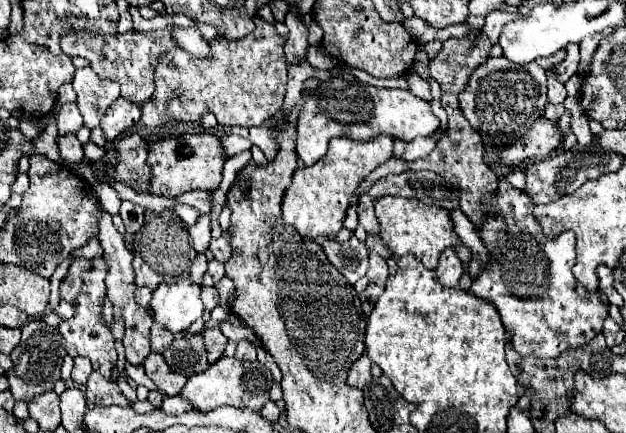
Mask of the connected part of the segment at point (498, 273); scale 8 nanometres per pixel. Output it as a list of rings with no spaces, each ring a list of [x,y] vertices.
[[[498,179],[498,183],[500,187],[494,207],[500,209],[502,215],[494,219],[486,219],[480,229],[480,239],[490,251],[490,261],[488,267],[484,267],[484,271],[472,281],[472,293],[476,297],[490,301],[496,307],[504,327],[512,331],[512,347],[520,355],[536,355],[542,359],[558,357],[568,349],[586,345],[588,341],[592,341],[592,337],[596,337],[602,331],[602,323],[608,317],[608,305],[602,303],[600,295],[596,293],[590,293],[584,299],[576,293],[576,279],[572,275],[572,267],[576,263],[574,233],[564,231],[556,239],[548,239],[532,215],[534,205],[528,199],[528,195],[516,191],[504,179]]]

